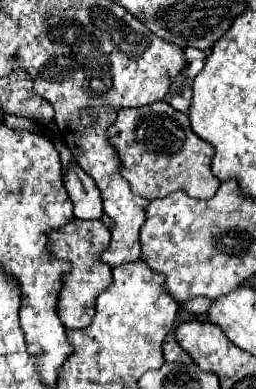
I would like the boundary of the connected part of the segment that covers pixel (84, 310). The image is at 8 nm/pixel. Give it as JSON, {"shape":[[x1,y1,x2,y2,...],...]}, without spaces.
{"shape":[[72,219,66,227,60,231,50,233,50,249,58,259,70,261,72,271,64,279,64,287,58,301,58,317,68,329,84,329,92,323,96,297,112,283,112,267,102,263,100,255,108,249,110,243,110,231,100,219,94,221,82,221]]}

